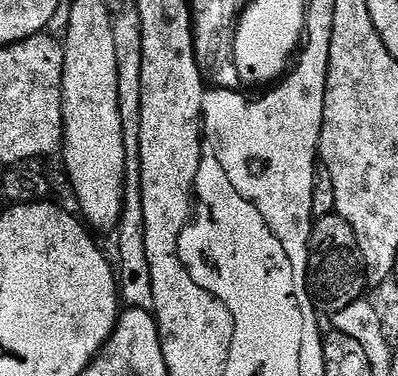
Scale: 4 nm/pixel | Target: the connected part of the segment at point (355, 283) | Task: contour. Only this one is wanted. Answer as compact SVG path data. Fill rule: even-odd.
M338 214L319 216L312 225L312 246L308 253L308 285L316 295L316 303L328 313L338 312L359 300L369 283L354 229Z

